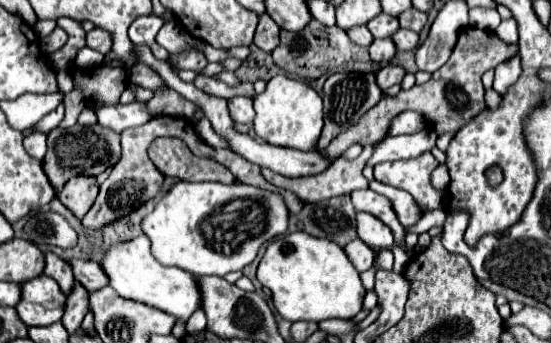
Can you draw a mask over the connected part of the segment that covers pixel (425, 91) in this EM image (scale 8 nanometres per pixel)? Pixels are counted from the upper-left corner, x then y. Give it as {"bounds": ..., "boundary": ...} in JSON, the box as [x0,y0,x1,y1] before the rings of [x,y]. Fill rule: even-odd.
{"bounds":[320,27,518,159],"boundary":[[[468,27],[460,33],[458,43],[450,55],[450,59],[432,75],[432,79],[424,85],[414,85],[408,91],[400,91],[394,97],[384,97],[376,107],[372,107],[372,111],[368,111],[360,123],[356,127],[350,127],[348,131],[340,133],[326,149],[322,149],[320,153],[324,157],[330,159],[338,159],[352,143],[360,143],[360,145],[368,145],[368,143],[378,143],[386,131],[388,131],[388,123],[402,111],[414,109],[420,113],[426,113],[426,121],[432,123],[432,127],[438,133],[456,133],[460,131],[460,127],[464,127],[478,111],[482,111],[484,105],[484,87],[482,87],[482,73],[500,65],[502,61],[508,61],[512,55],[518,55],[518,45],[508,45],[504,41],[500,41],[494,33],[490,31],[482,31],[482,29],[474,29]]]}

